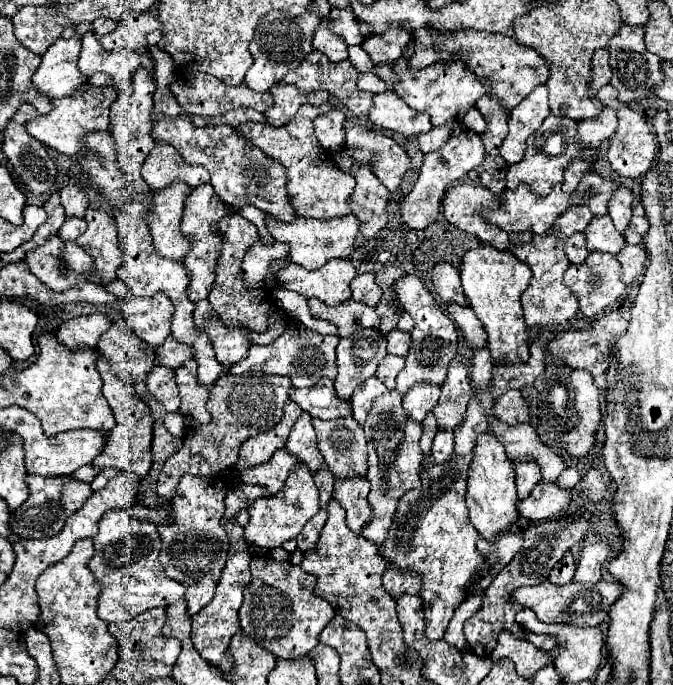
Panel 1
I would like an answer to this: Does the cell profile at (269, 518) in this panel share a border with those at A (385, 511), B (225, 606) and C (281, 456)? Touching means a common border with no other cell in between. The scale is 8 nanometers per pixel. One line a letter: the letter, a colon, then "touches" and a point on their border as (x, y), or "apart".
A: apart
B: touches (244, 536)
C: touches (283, 483)

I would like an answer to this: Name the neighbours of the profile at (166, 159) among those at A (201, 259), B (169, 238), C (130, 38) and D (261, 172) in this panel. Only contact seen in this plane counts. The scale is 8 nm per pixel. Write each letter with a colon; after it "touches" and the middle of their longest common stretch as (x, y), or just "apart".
A: touches (201, 184)
B: touches (171, 183)
C: apart
D: touches (184, 158)

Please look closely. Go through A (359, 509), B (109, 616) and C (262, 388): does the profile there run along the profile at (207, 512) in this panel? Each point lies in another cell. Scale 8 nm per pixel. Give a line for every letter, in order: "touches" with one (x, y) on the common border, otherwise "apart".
A: apart
B: touches (162, 566)
C: touches (191, 474)

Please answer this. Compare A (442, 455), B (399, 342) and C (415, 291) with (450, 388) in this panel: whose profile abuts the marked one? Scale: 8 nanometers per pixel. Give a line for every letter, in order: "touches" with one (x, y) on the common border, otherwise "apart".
A: touches (445, 430)
B: apart
C: touches (446, 371)

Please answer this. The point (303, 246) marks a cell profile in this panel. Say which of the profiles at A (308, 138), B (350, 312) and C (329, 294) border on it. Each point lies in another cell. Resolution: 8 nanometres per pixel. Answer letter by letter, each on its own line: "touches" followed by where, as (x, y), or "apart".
A: touches (323, 218)
B: apart
C: touches (320, 266)

